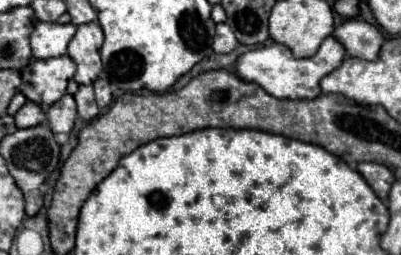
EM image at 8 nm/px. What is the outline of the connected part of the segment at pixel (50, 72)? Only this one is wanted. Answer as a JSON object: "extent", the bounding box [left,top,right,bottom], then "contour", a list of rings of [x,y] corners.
{"extent":[20,55,74,105],"contour":[[[68,55],[34,61],[26,71],[22,71],[20,93],[34,103],[52,105],[66,93],[66,85],[74,71],[74,61]]]}

